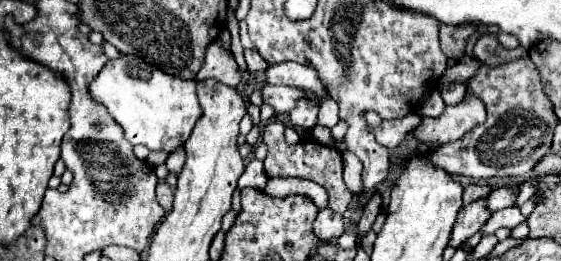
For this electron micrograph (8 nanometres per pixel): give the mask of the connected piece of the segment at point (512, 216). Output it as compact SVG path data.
M509 207L493 213L488 222L480 229L480 233L483 236L490 235L501 227L512 229L524 222L526 222L526 216L518 208Z

